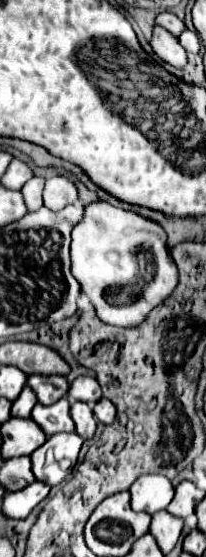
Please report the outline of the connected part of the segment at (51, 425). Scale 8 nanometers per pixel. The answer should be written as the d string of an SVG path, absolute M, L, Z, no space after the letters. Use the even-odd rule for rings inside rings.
M60 399L58 403L48 407L38 403L32 411L32 417L48 437L60 431L74 431L74 421L70 417L70 403L66 399Z

